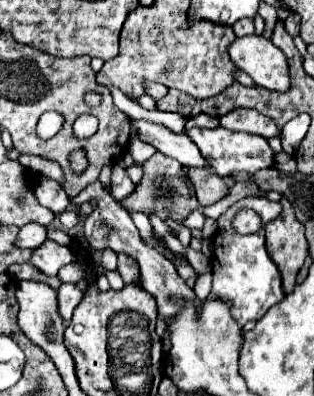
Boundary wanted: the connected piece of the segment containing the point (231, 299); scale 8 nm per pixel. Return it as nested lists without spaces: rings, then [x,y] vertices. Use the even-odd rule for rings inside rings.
[[[263,198],[261,206],[231,206],[225,214],[219,218],[219,232],[213,236],[215,242],[215,252],[213,252],[213,294],[217,300],[223,300],[229,304],[231,316],[239,326],[245,326],[247,322],[257,322],[263,318],[263,314],[277,304],[283,298],[283,284],[281,284],[281,274],[279,268],[273,264],[265,250],[265,230],[257,230],[253,234],[241,236],[233,228],[233,218],[237,212],[243,208],[251,208],[259,214],[261,222],[267,224],[281,212],[279,202],[271,202]]]

